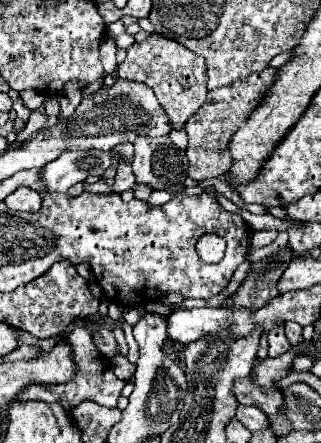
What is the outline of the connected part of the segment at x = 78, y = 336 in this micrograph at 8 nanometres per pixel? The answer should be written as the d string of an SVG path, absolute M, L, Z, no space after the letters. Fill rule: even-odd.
M73 330L69 334L69 342L71 346L75 348L75 358L79 360L79 376L75 380L71 380L71 384L57 384L57 386L47 386L43 388L43 384L39 386L31 386L27 388L27 392L23 392L23 396L17 396L17 400L43 400L43 402L61 402L67 410L75 408L79 402L83 400L93 400L101 406L107 406L107 408L117 408L117 400L121 396L121 390L125 386L123 380L119 380L115 374L113 374L113 368L107 360L99 360L99 356L91 356L91 352L95 350L95 344L91 340L91 334L89 332L83 332L83 330Z

